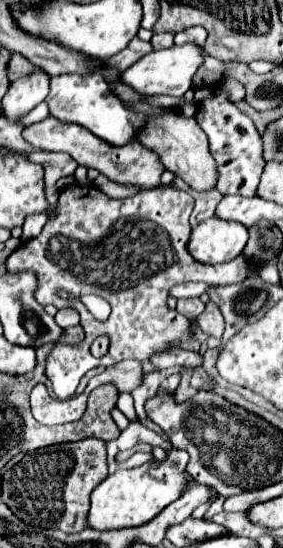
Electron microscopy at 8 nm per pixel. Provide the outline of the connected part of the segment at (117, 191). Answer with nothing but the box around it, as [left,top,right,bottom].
[94,176,140,198]

